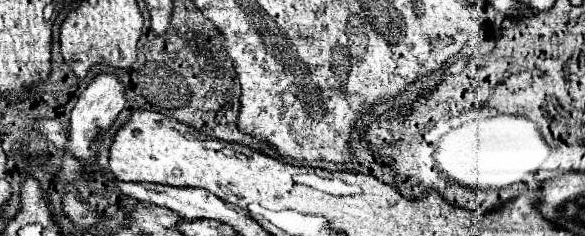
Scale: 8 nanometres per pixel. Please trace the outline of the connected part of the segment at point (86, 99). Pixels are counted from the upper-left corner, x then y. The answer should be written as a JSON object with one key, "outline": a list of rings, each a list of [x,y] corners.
{"outline":[[[100,72],[98,76],[94,76],[94,80],[80,94],[80,98],[72,110],[72,118],[70,118],[70,146],[68,146],[68,150],[76,158],[80,158],[84,164],[88,164],[86,168],[90,168],[90,164],[96,158],[94,140],[98,138],[100,132],[104,132],[112,126],[112,122],[116,120],[116,116],[120,114],[124,104],[126,104],[124,84],[116,74],[108,74],[108,72]]]}

